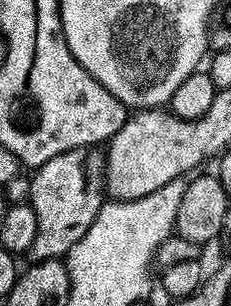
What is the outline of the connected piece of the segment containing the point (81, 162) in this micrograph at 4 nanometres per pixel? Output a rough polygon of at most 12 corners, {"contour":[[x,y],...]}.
{"contour":[[69,149],[32,175],[29,255],[58,259],[105,202],[105,155]]}

